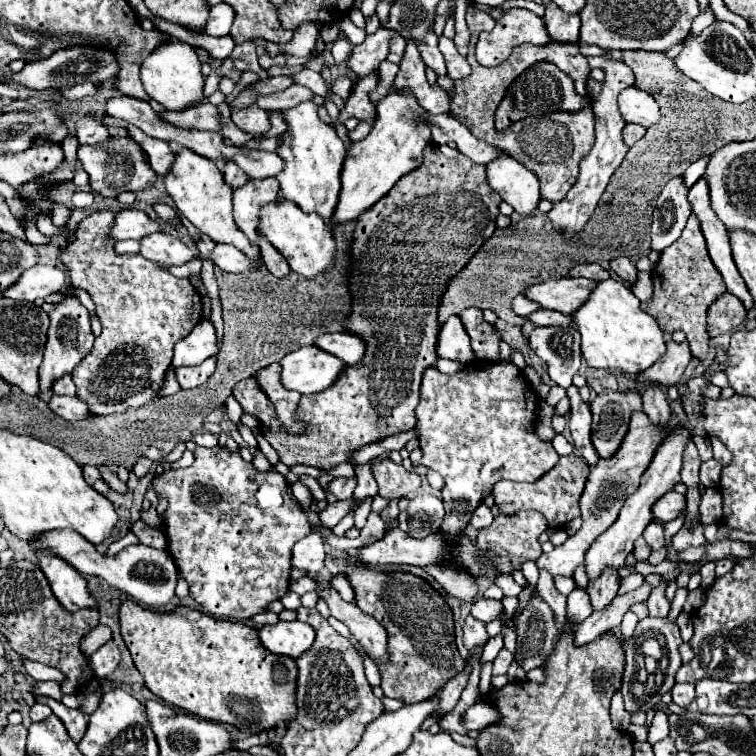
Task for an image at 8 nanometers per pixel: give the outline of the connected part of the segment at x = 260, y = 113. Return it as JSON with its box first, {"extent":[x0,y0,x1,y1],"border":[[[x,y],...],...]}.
{"extent":[231,105,271,137],"border":[[[251,105],[249,109],[233,109],[231,119],[241,131],[245,131],[245,133],[249,133],[253,137],[265,135],[269,131],[269,127],[271,127],[267,111],[259,109],[257,105]]]}

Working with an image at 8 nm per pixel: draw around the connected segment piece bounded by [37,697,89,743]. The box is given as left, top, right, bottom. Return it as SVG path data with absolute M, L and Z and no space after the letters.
M39 697L37 701L39 701L39 703L45 703L45 705L49 705L49 707L53 709L53 713L63 721L69 737L71 737L75 743L81 741L81 737L85 735L85 729L87 729L87 721L89 721L89 715L87 715L87 713L83 713L83 711L79 711L79 709L69 709L69 707L65 707L63 703L59 703L59 701L55 701L55 699L47 699L47 697Z

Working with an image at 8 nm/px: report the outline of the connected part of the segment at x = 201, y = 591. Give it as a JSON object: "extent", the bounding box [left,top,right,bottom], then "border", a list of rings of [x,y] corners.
{"extent":[153,447,311,621],"border":[[[197,447],[195,449],[195,463],[191,467],[185,469],[169,469],[165,471],[161,477],[153,479],[153,485],[157,489],[157,495],[167,497],[169,501],[169,509],[165,513],[165,521],[167,521],[167,547],[171,557],[175,559],[175,565],[179,567],[179,571],[183,573],[185,581],[189,583],[189,595],[205,609],[205,613],[209,613],[215,619],[225,619],[225,621],[247,621],[257,613],[267,611],[269,603],[281,599],[287,591],[289,591],[289,573],[291,573],[291,549],[293,545],[303,539],[309,531],[311,525],[307,521],[307,515],[303,513],[303,509],[291,499],[291,495],[287,493],[287,479],[285,475],[277,473],[277,471],[267,471],[267,473],[259,473],[251,463],[247,463],[237,451],[229,451],[227,447]]]}

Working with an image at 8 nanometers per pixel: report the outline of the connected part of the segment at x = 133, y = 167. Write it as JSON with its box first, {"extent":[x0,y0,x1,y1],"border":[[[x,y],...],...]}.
{"extent":[77,135,157,197],"border":[[[129,135],[111,137],[97,145],[79,145],[77,157],[89,175],[91,191],[103,197],[117,197],[123,191],[139,193],[139,191],[153,187],[157,181],[157,173],[151,169],[149,161],[145,159],[145,151]]]}

